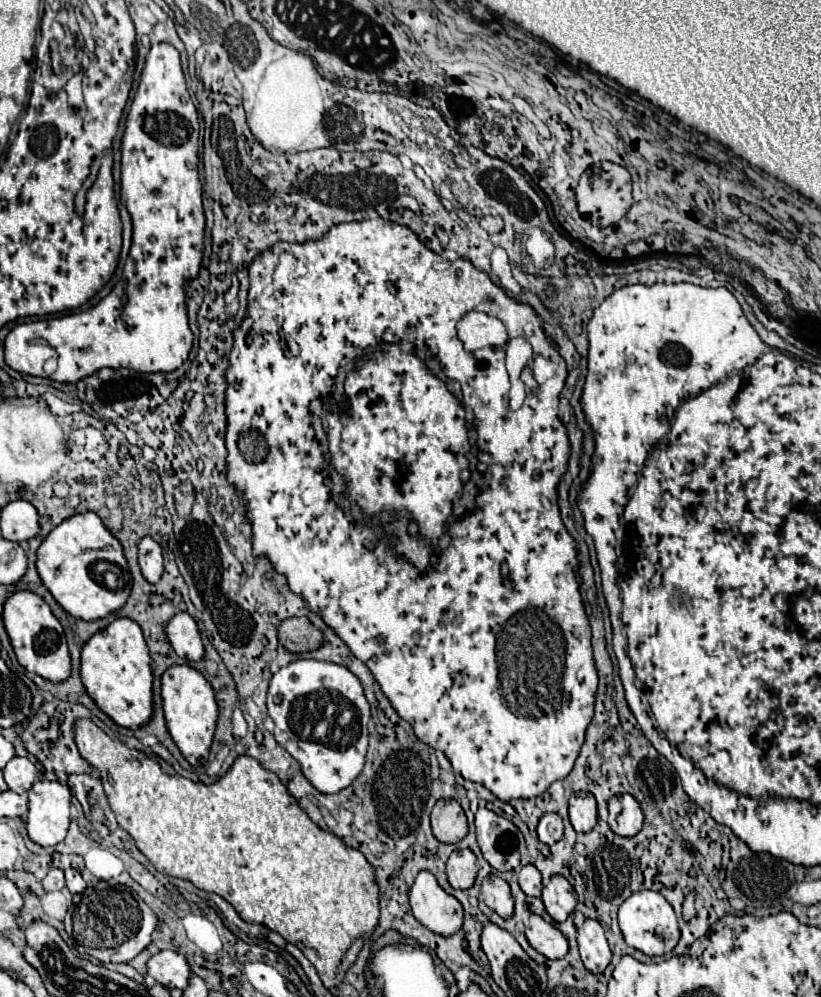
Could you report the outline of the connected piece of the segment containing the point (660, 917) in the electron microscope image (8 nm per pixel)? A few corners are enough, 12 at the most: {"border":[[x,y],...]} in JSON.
{"border":[[655,891],[619,907],[625,943],[649,957],[679,941],[675,911]]}

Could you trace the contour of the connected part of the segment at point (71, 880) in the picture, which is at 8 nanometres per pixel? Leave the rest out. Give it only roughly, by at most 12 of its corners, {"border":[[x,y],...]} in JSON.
{"border":[[65,869],[67,889],[73,895],[85,891],[77,869]]}

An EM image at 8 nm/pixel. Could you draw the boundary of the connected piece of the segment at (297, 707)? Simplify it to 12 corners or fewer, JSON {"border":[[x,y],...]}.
{"border":[[343,665],[269,685],[275,741],[323,795],[363,771],[369,703]]}

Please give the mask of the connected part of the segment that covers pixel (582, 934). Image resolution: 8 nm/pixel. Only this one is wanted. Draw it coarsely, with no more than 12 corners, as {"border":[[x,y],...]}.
{"border":[[585,919],[577,943],[585,969],[603,973],[611,961],[601,923]]}

